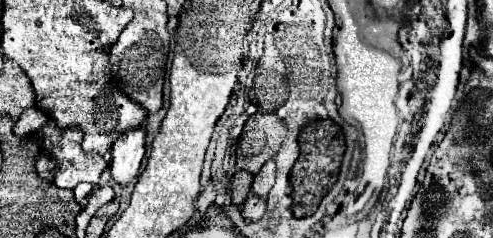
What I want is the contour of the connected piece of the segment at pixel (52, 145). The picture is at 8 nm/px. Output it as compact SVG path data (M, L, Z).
M53 119L47 121L47 125L43 125L37 133L31 135L31 139L39 145L41 151L49 153L51 157L55 157L57 161L57 171L55 171L55 179L53 183L61 189L73 189L77 183L81 181L89 181L93 185L99 183L99 175L107 169L107 161L101 157L101 155L91 155L91 153L85 153L83 147L81 147L81 141L83 141L83 133L81 129L77 127L71 127L71 129L59 129L55 125Z

